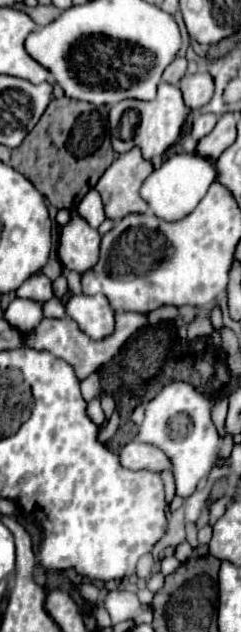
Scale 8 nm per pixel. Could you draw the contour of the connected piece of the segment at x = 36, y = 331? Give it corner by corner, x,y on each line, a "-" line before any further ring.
115,312
115,330
113,334
109,334
109,338
103,340
91,340
87,334
83,334
77,324
71,322
71,318
59,318
59,320
51,320
51,318
43,318
33,330
29,330
25,334
25,348
33,348
33,350
47,350
51,354
55,354
57,358
69,362
77,374
77,380
85,380
89,374
93,374
95,370
99,370
103,364
107,364
113,354
117,354
121,350
121,346
125,344
125,340
145,324
135,324
135,312

